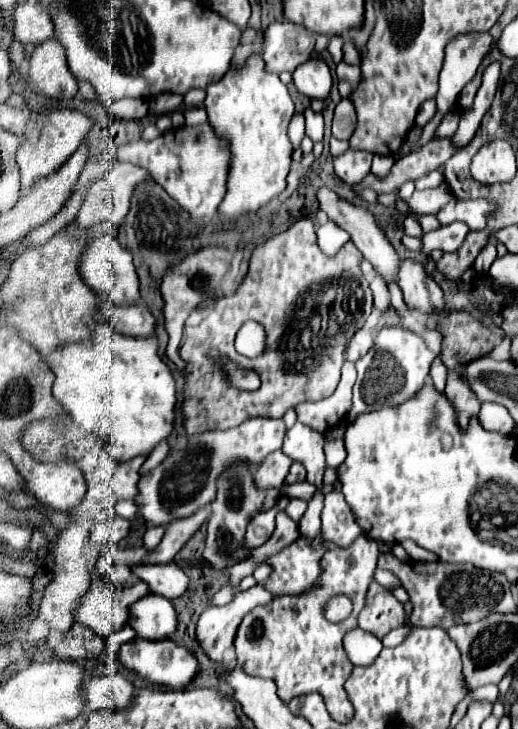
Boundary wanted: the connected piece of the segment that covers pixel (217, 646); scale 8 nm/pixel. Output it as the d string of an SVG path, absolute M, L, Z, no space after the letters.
M255 585L247 591L239 591L225 607L205 609L195 627L197 645L203 649L205 657L213 663L221 663L223 651L233 643L241 619L257 605L267 605L271 599L273 595L269 591L265 591L261 585Z

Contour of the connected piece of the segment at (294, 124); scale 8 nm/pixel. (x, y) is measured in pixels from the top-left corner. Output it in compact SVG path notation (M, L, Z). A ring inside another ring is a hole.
M297 113L293 119L291 119L291 125L289 125L289 139L293 143L293 147L297 149L301 139L305 137L305 117L301 113Z

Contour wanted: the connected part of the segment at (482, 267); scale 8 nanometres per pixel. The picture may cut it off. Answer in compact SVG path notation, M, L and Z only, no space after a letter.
M491 241L478 254L474 261L474 269L477 273L487 273L491 264L496 258L496 244Z

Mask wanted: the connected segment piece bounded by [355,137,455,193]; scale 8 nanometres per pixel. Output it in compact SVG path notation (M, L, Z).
M431 139L427 145L423 145L419 151L403 155L395 161L395 165L391 167L391 173L379 181L373 175L367 175L363 179L363 183L355 185L357 191L361 191L363 187L373 187L377 193L391 193L393 189L401 187L407 179L419 179L423 175L427 175L427 171L439 169L451 155L455 155L455 147L451 143L451 139Z

